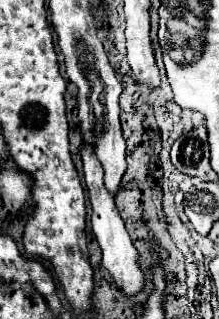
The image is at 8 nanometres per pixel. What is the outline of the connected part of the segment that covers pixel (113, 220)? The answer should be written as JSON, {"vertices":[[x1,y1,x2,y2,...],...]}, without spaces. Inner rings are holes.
{"vertices":[[83,145,81,157,83,157,83,177,85,177,85,185,89,189,89,201,91,201,91,209,93,209,91,229,93,229,93,235,103,251,103,267,109,271,111,279,117,283,117,287,123,291,123,295,133,299,145,289,145,273,141,271,141,265,139,265,139,251,133,245,133,241,123,225,123,219,119,217,113,197,109,195,109,191,103,185,101,163,97,161,97,157,93,157,93,147]]}

